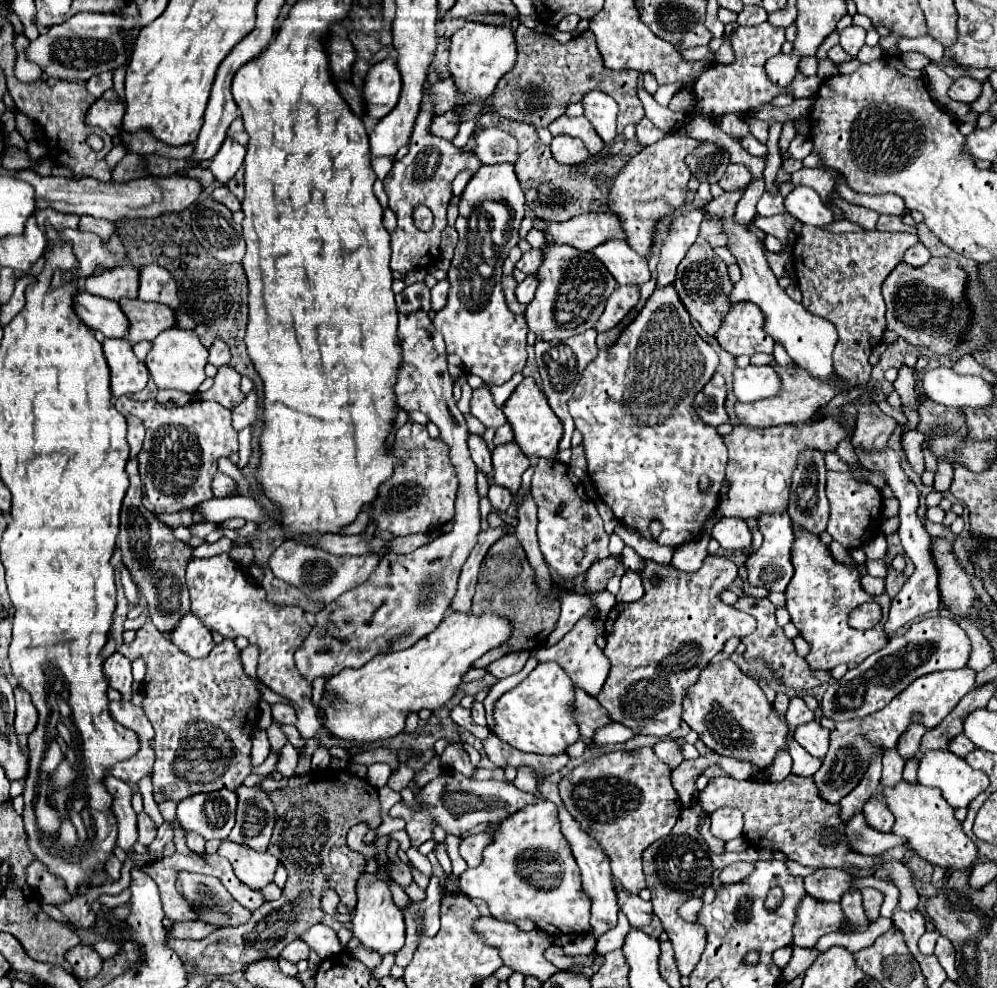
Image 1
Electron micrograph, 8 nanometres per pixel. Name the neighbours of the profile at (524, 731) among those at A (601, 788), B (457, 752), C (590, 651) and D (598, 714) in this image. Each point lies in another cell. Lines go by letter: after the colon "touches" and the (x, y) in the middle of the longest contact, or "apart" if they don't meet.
A: apart
B: apart
C: touches (562, 669)
D: touches (572, 714)

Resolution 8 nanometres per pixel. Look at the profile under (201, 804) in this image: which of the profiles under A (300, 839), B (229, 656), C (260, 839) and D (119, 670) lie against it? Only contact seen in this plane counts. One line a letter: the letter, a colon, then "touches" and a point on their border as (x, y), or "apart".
A: apart
B: touches (206, 792)
C: touches (235, 813)
D: apart

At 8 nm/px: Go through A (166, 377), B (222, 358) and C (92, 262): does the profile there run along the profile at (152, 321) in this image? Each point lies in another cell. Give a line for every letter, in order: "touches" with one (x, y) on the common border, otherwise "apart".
A: touches (163, 331)
B: apart
C: apart

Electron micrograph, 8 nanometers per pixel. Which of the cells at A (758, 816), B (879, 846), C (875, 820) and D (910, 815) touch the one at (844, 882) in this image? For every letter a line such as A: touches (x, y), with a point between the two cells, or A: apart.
A: touches (833, 867)
B: apart
C: apart
D: apart

